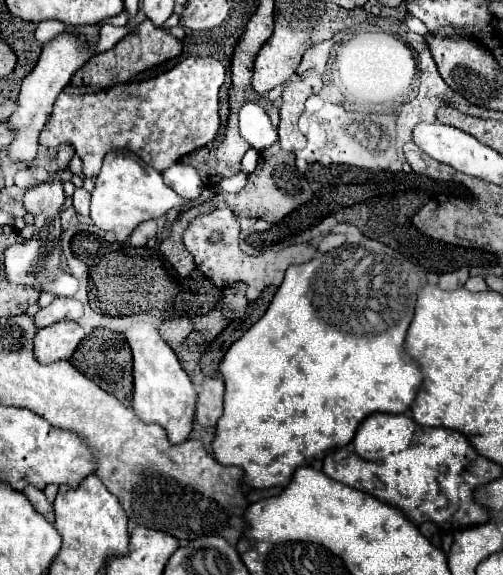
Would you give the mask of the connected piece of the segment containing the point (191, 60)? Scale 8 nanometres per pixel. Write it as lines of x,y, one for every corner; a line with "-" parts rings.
188,57
180,61
174,69
146,79
146,81
134,81
134,83
118,83
116,87
102,89
96,93
66,93
62,91
54,103
54,111
50,121
40,131
40,143
44,147
58,147
60,141
70,141
78,149
78,157
82,159
84,167
82,173
86,177
96,177
102,167
102,159
112,149
128,149
136,153
146,165
154,167
156,171
164,171
172,161
178,161
180,157
192,153
194,149
200,149
208,145
218,129
220,129
220,117
218,117
218,89
224,83
226,69
224,65
214,57

